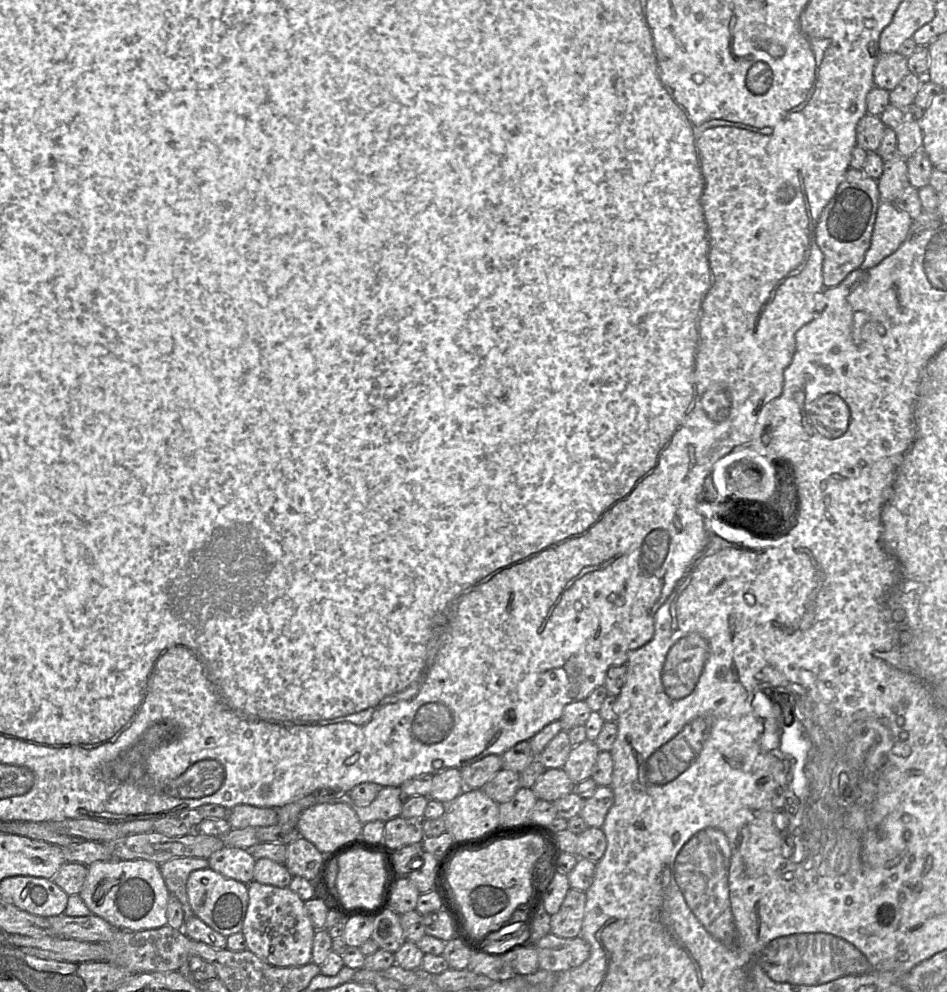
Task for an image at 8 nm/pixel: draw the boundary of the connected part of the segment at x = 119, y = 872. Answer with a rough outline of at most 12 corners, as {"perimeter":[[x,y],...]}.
{"perimeter":[[93,862],[78,895],[133,932],[167,925],[158,864]]}

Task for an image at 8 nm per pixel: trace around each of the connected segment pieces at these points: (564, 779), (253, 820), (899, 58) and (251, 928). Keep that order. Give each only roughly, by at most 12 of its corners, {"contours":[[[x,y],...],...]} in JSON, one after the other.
{"contours":[[[563,768],[546,769],[531,788],[555,802],[575,784]],[[238,804],[226,808],[231,829],[276,825],[275,808]],[[898,52],[879,54],[874,86],[890,92],[909,73]],[[251,881],[247,949],[275,967],[312,962],[316,933],[288,886]]]}

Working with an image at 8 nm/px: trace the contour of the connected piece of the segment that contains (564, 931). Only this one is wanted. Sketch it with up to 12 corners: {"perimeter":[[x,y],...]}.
{"perimeter":[[570,888],[551,933],[579,937],[586,893]]}

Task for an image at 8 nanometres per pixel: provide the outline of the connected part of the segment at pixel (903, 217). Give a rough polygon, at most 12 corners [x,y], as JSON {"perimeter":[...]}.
{"perimeter":[[880,200],[860,269],[870,269],[905,241],[912,219]]}

